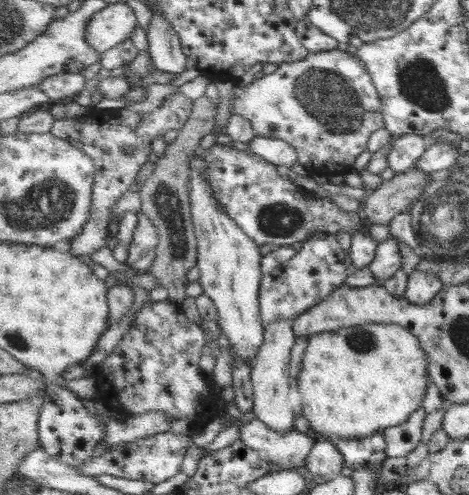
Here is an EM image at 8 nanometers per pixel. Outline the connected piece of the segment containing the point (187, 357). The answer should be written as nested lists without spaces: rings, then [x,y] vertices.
[[[150,300],[142,305],[135,314],[134,325],[115,346],[113,354],[99,365],[97,382],[105,406],[114,413],[135,415],[158,410],[168,414],[173,420],[190,419],[191,424],[198,426],[214,416],[221,415],[221,396],[215,390],[215,383],[199,369],[201,352],[205,348],[205,333],[194,321],[189,320],[183,311],[171,300]]]

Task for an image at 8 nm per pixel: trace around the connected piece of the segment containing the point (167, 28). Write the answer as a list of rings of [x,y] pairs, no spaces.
[[[153,12],[151,26],[147,30],[149,38],[149,54],[154,66],[169,74],[183,74],[189,59],[182,50],[180,38],[171,28],[171,24],[163,18],[161,12]]]

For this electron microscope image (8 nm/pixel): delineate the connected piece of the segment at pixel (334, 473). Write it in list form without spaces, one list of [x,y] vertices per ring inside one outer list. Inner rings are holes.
[[[335,440],[317,441],[306,461],[306,468],[312,474],[335,479],[347,471],[343,454]]]

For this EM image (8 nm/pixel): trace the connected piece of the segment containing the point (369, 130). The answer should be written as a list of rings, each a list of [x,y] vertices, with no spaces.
[[[331,50],[310,53],[307,59],[299,62],[284,62],[275,71],[263,77],[256,76],[248,87],[234,84],[233,108],[230,116],[240,116],[249,120],[259,136],[286,140],[295,147],[298,162],[309,172],[326,176],[345,176],[354,172],[353,164],[359,154],[368,150],[371,135],[386,126],[383,117],[383,104],[378,87],[372,81],[370,71],[354,51]]]

